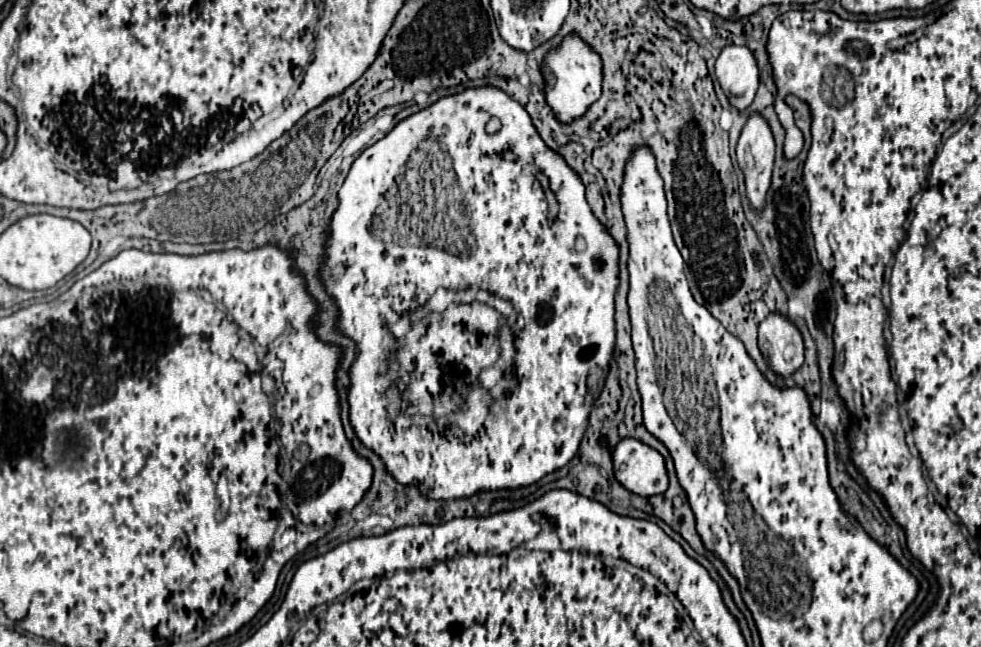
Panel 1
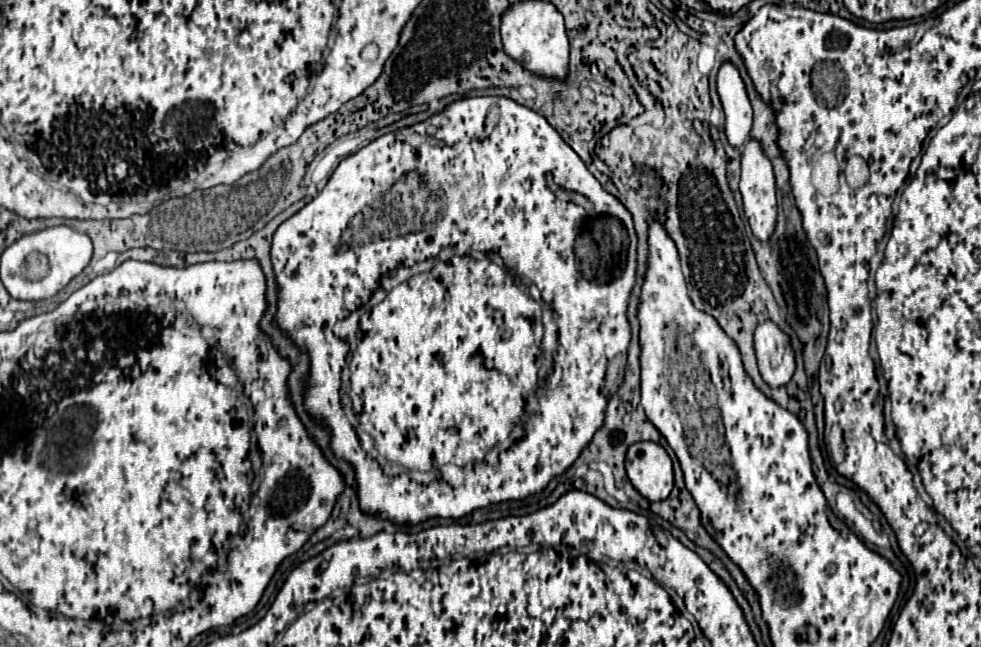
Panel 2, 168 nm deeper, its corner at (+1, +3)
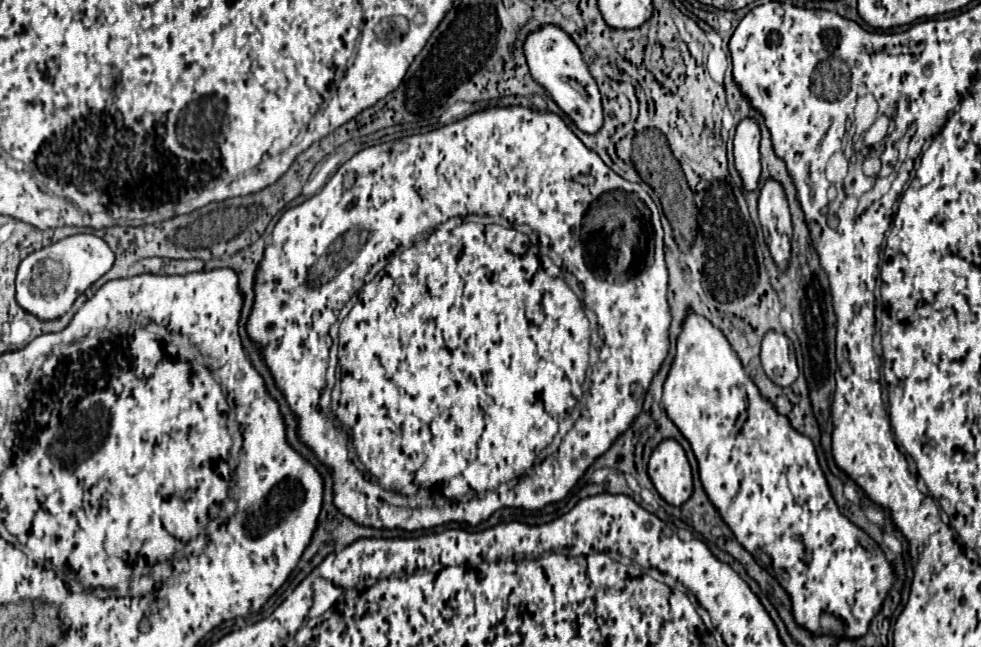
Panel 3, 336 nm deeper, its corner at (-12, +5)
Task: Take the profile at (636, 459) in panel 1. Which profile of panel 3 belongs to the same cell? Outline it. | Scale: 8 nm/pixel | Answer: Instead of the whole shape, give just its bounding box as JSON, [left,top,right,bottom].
[648,440,692,506]

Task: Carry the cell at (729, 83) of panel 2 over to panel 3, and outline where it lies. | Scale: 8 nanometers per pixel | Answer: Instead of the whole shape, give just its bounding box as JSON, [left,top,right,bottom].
[734,118,760,190]

